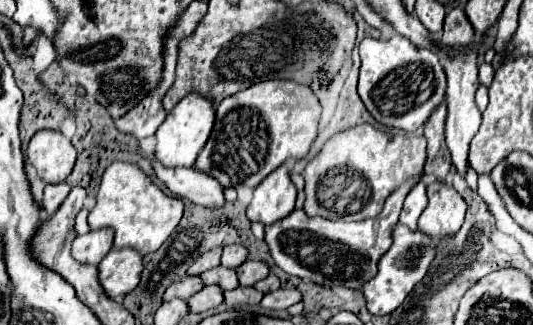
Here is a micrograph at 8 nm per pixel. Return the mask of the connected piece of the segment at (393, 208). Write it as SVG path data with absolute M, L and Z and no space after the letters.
M405 182L399 186L385 202L383 210L375 218L361 222L343 222L343 220L325 220L321 216L307 216L305 210L293 210L289 218L277 222L277 226L265 228L265 242L271 250L275 264L303 280L321 284L321 286L343 286L343 288L361 288L377 274L377 264L381 256L393 244L393 228L397 224L403 200L415 182Z

